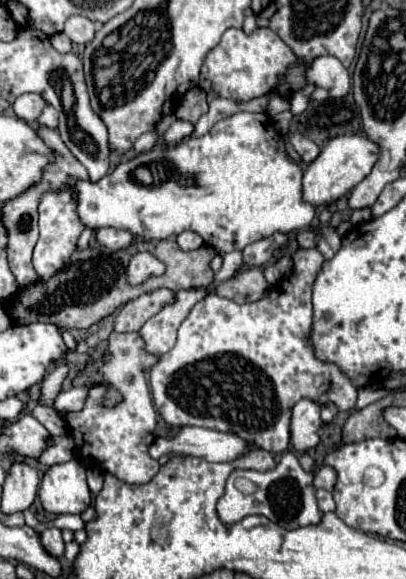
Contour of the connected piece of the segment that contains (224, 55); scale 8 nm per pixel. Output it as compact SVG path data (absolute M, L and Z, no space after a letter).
M229 28L221 42L207 54L201 68L199 86L207 92L215 92L223 98L231 100L251 100L267 94L287 66L295 62L289 46L269 28L257 28L251 36L243 34L243 30Z

